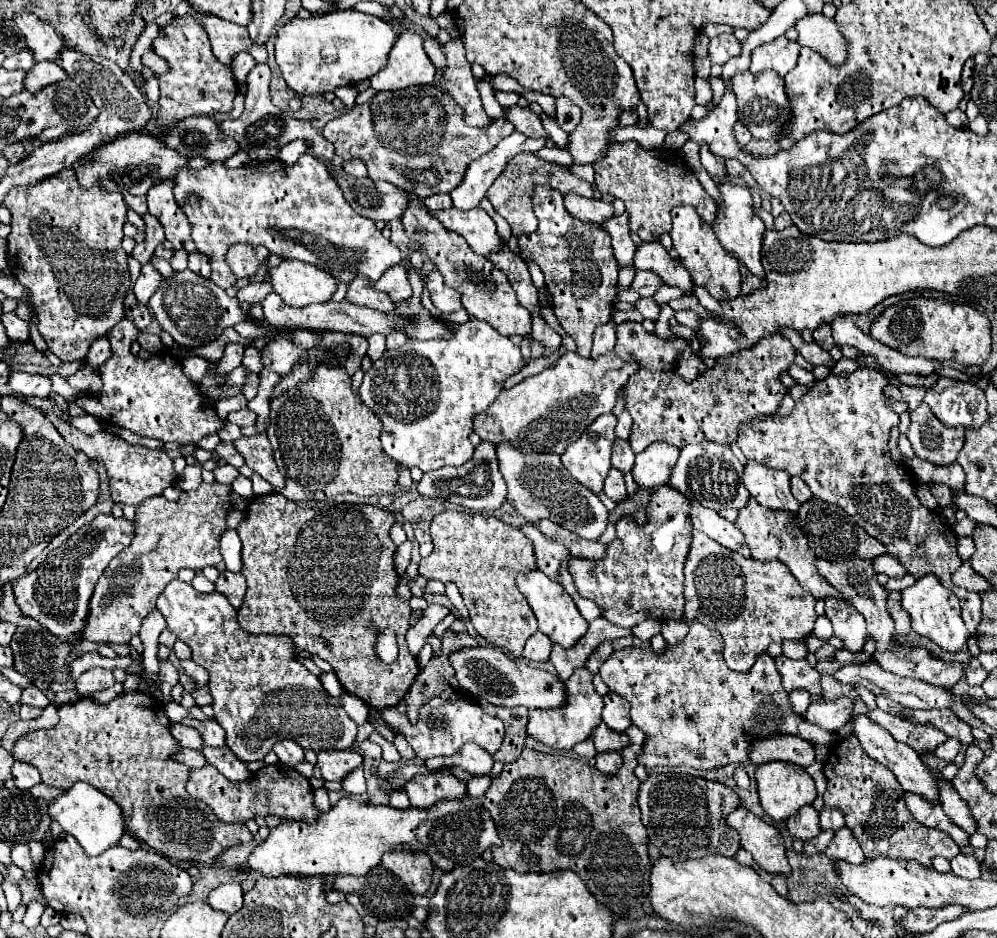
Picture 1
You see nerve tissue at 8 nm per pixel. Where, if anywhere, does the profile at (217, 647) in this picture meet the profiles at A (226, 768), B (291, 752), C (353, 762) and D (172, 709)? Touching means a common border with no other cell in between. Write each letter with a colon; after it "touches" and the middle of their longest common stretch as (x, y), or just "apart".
A: touches (235, 754)
B: touches (292, 740)
C: touches (334, 749)
D: apart

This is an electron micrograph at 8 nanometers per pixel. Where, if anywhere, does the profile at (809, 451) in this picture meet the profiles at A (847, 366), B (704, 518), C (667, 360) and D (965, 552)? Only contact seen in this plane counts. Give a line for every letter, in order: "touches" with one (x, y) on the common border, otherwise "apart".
A: touches (845, 373)
B: apart
C: touches (751, 421)
D: touches (957, 551)

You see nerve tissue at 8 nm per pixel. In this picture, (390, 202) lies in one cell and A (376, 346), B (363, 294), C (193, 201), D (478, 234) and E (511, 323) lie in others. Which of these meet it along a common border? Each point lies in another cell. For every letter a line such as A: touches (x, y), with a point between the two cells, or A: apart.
A: apart
B: apart
C: touches (349, 202)
D: apart
E: touches (406, 207)

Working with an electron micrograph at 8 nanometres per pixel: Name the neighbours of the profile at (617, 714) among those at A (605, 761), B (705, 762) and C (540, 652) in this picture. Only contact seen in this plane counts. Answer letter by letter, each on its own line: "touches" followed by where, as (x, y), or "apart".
A: apart
B: touches (624, 700)
C: apart

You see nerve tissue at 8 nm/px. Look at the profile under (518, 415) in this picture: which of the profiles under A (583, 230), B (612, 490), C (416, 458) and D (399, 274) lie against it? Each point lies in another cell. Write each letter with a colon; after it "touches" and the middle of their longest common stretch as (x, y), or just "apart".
A: touches (582, 355)
B: apart
C: touches (485, 410)
D: apart

